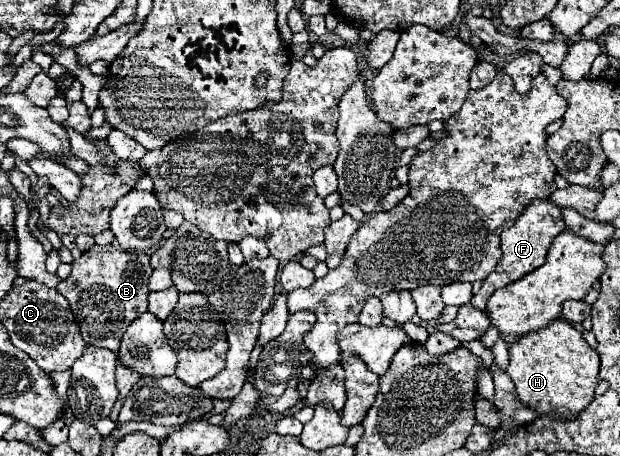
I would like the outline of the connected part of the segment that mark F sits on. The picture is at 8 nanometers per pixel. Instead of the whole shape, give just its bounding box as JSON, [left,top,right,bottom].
[470,200,565,310]

